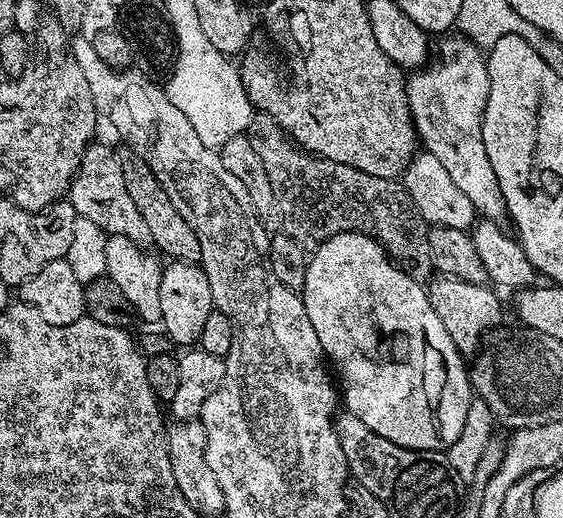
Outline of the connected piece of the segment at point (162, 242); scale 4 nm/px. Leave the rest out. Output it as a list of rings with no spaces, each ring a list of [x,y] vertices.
[[[121,144],[121,147],[118,145],[115,153],[118,160],[121,161],[123,176],[127,180],[127,192],[131,196],[131,201],[134,202],[135,208],[139,208],[139,216],[143,216],[143,221],[147,224],[149,242],[152,245],[157,245],[158,248],[156,247],[156,249],[166,259],[176,262],[200,263],[201,249],[199,248],[197,233],[193,231],[191,224],[187,224],[187,220],[183,220],[183,216],[179,216],[175,204],[171,204],[171,196],[167,196],[163,184],[159,184],[154,178],[148,164],[128,145]]]

